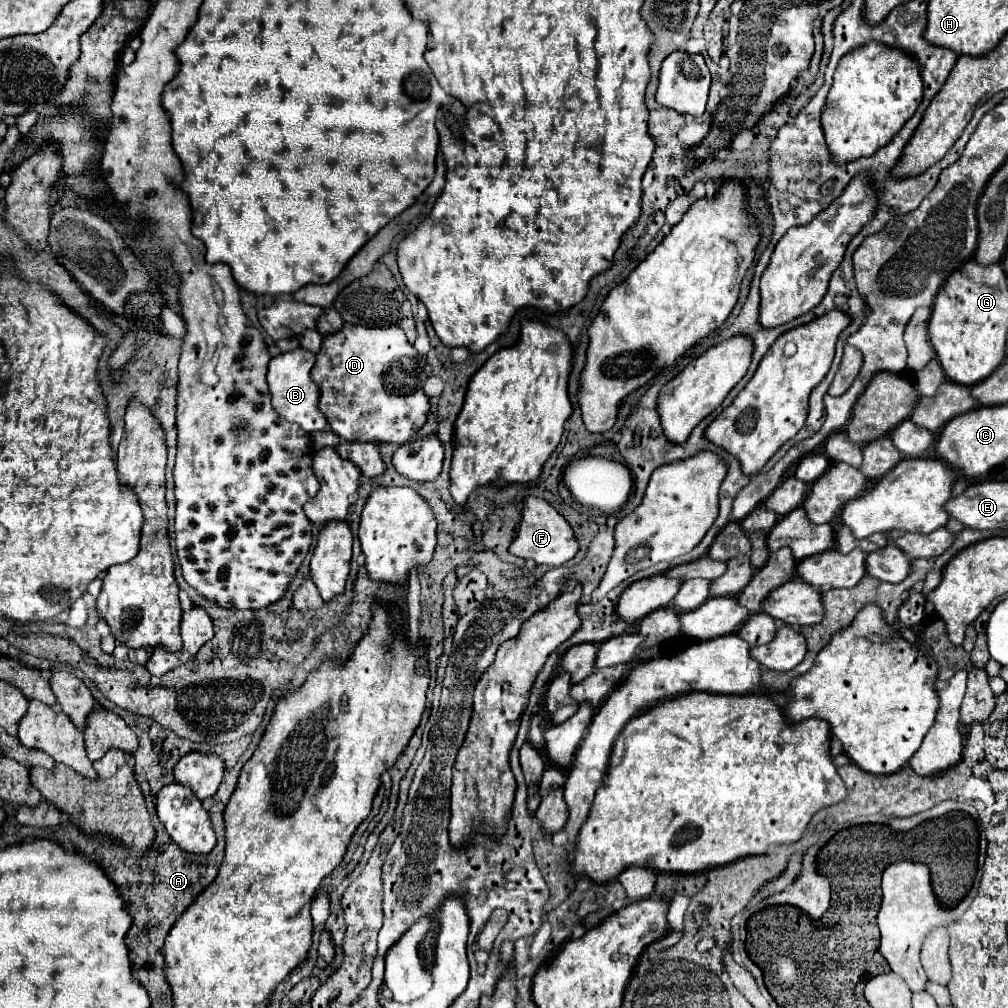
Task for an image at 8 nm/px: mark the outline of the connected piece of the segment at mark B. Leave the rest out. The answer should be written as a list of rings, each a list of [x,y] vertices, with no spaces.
[[[295,348],[291,352],[283,352],[269,362],[267,372],[267,384],[271,392],[271,400],[275,410],[279,410],[281,418],[287,418],[289,422],[299,424],[307,432],[317,432],[327,428],[327,418],[319,412],[319,386],[311,378],[311,368],[315,364],[315,354],[305,348]]]

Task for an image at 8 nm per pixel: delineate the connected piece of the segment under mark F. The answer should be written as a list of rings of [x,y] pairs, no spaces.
[[[527,496],[521,510],[521,524],[517,528],[517,536],[513,538],[509,552],[527,560],[533,560],[535,564],[549,564],[549,566],[561,566],[569,562],[579,550],[577,540],[573,538],[573,530],[567,524],[567,520],[543,498]]]

